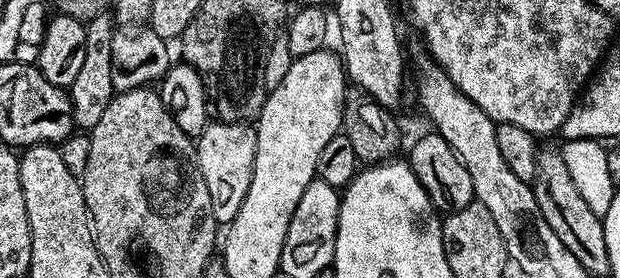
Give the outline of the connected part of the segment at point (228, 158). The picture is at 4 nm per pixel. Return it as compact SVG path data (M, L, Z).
M213 120L206 125L200 138L196 139L197 163L207 180L207 192L211 192L211 212L218 224L235 220L253 175L253 161L257 151L257 132L244 122Z

